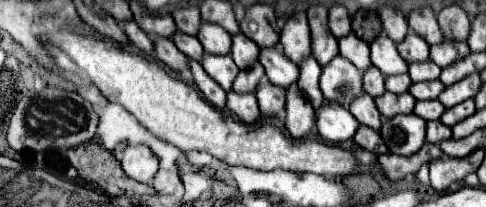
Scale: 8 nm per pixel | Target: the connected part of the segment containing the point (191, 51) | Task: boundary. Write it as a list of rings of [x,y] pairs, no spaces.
[[[175,31],[171,39],[173,39],[173,43],[177,45],[177,49],[183,51],[187,57],[201,61],[203,47],[201,47],[201,43],[199,43],[197,37],[193,37],[193,35],[185,35],[185,33],[181,33],[181,31]]]

